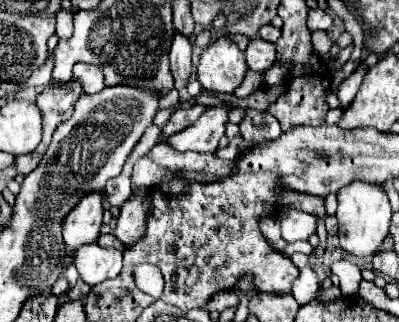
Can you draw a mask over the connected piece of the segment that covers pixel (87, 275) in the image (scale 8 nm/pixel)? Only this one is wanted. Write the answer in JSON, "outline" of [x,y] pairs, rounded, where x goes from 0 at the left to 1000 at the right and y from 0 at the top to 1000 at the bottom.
{"outline":[[[216,758],[185,783],[185,820],[201,845],[201,863],[221,888],[241,888],[301,851],[306,783],[291,770],[251,770],[246,758]]]}

